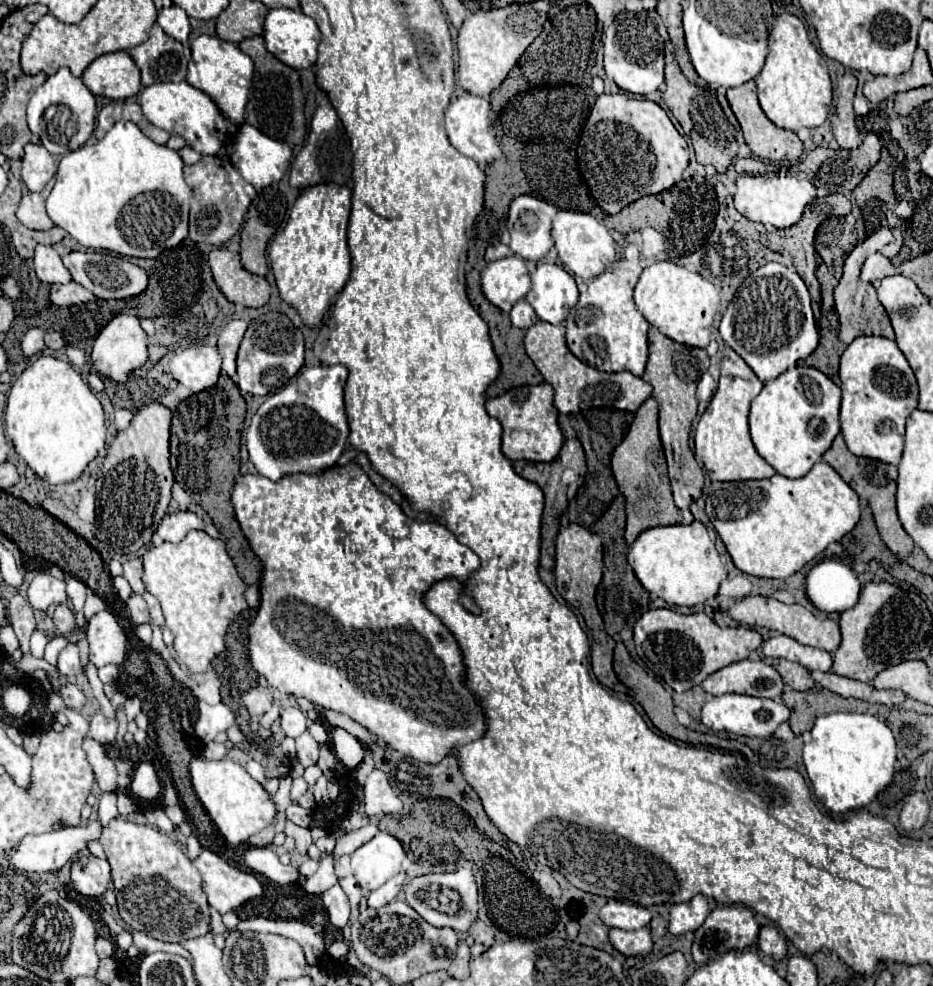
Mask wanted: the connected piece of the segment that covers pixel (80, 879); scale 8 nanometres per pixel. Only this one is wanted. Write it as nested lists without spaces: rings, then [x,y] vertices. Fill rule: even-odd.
[[[92,855],[80,857],[72,863],[72,883],[76,891],[86,897],[102,897],[112,883],[108,861],[96,859]]]

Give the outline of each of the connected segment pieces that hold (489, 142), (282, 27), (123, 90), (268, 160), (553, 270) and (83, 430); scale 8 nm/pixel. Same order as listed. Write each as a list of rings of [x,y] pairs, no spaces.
[[[462,93],[460,97],[456,97],[448,109],[446,109],[446,133],[450,143],[466,157],[478,161],[478,165],[490,163],[494,159],[498,159],[502,155],[502,149],[490,129],[490,101],[488,97],[478,97],[472,93]]]
[[[270,9],[264,21],[264,41],[266,49],[274,53],[284,65],[290,65],[292,69],[308,69],[316,61],[316,51],[320,43],[320,31],[308,15],[302,11],[292,11],[292,9]]]
[[[126,51],[100,55],[88,65],[82,81],[94,95],[108,99],[128,99],[142,87],[140,69]]]
[[[244,123],[234,139],[234,145],[232,145],[232,165],[238,169],[238,173],[250,183],[254,185],[256,189],[262,189],[262,187],[268,187],[272,185],[274,181],[280,181],[282,175],[286,173],[288,169],[288,163],[290,163],[290,157],[292,157],[292,149],[282,143],[282,141],[274,141],[270,137],[266,137],[264,133],[260,133],[256,127]]]
[[[538,263],[536,271],[530,273],[532,277],[532,289],[528,291],[528,295],[524,297],[536,311],[536,315],[552,325],[560,325],[566,321],[568,311],[578,303],[578,289],[576,289],[576,281],[570,273],[566,273],[562,267],[552,265],[552,263]]]
[[[38,355],[12,383],[6,407],[6,435],[38,477],[52,485],[68,483],[80,477],[86,465],[104,449],[104,411],[70,363]]]

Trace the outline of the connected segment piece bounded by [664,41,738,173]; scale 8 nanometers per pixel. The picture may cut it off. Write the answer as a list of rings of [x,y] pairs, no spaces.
[[[670,41],[664,47],[664,55],[666,55],[666,91],[664,91],[664,101],[666,101],[668,109],[678,119],[678,123],[684,129],[684,133],[692,139],[692,145],[696,149],[696,161],[703,166],[712,165],[718,173],[726,173],[728,165],[732,163],[732,157],[738,151],[738,142],[736,138],[734,139],[734,127],[732,127],[732,123],[726,119],[726,115],[722,113],[722,109],[720,109],[720,113],[716,117],[716,97],[712,97],[712,93],[708,93],[706,89],[700,89],[700,87],[696,87],[696,85],[692,85],[692,83],[686,81],[686,77],[682,75],[680,67],[678,67],[678,63],[674,59],[674,45]]]

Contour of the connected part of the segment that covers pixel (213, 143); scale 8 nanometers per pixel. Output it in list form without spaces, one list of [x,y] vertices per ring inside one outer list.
[[[164,81],[164,83],[154,83],[154,85],[146,87],[140,95],[140,107],[142,107],[144,117],[152,125],[166,129],[168,133],[176,133],[176,135],[184,137],[186,143],[202,155],[216,155],[218,149],[224,143],[232,141],[236,135],[236,127],[230,125],[222,117],[222,113],[212,103],[212,99],[206,93],[188,85],[186,81],[180,81],[180,83]]]

